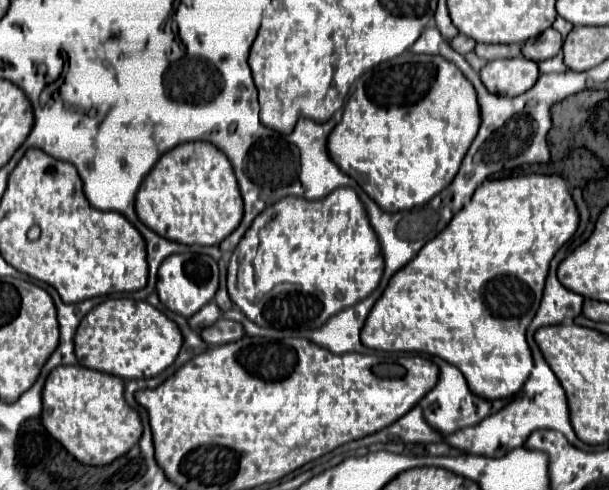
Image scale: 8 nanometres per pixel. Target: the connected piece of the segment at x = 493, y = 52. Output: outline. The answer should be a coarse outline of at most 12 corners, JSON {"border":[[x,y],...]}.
{"border":[[479,43],[475,53],[487,61],[509,57],[507,45]]}

